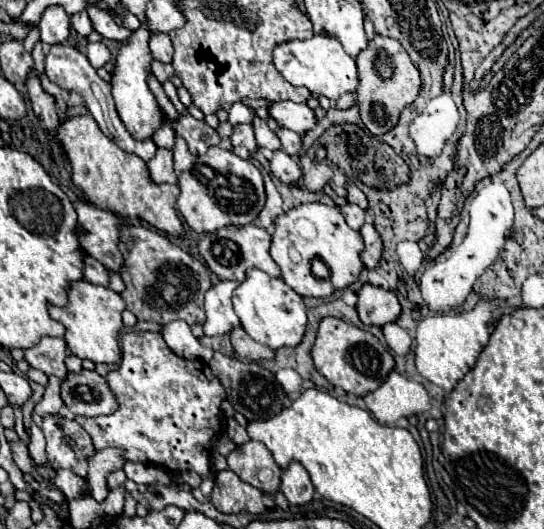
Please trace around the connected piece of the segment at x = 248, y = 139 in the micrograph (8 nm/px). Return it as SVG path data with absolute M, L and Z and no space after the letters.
M236 124L234 134L230 136L230 142L232 142L232 146L244 146L250 152L258 150L258 144L254 140L254 132L252 132L250 124Z

